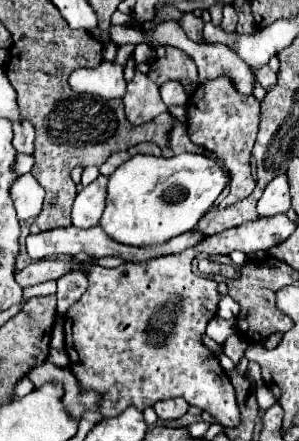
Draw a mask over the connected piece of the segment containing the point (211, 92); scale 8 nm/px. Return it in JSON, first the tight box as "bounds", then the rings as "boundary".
{"bounds":[188,78,260,208],"boundary":[[[216,78],[206,84],[200,84],[196,92],[188,100],[188,136],[194,144],[200,144],[212,150],[222,162],[224,168],[232,176],[228,196],[218,204],[218,208],[226,208],[242,198],[246,198],[254,190],[254,178],[250,174],[250,152],[258,134],[260,120],[260,102],[254,96],[240,96],[234,84],[226,78]]]}

